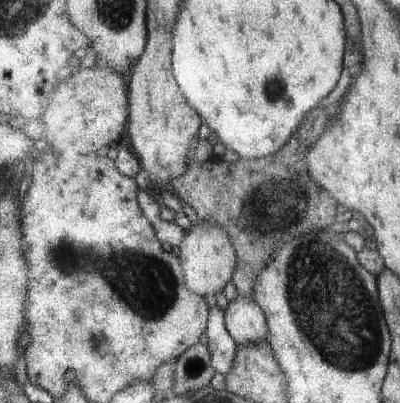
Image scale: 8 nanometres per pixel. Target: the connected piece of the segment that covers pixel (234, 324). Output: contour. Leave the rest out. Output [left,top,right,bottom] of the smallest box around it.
[226,294,269,345]

